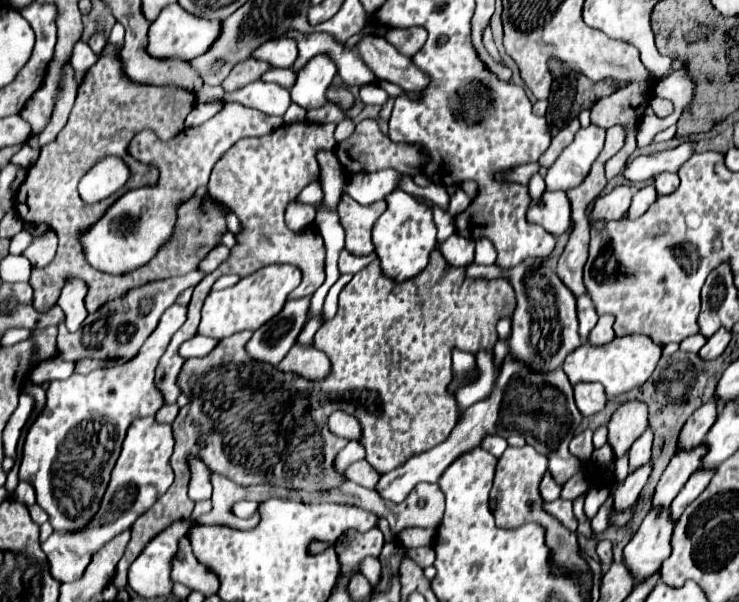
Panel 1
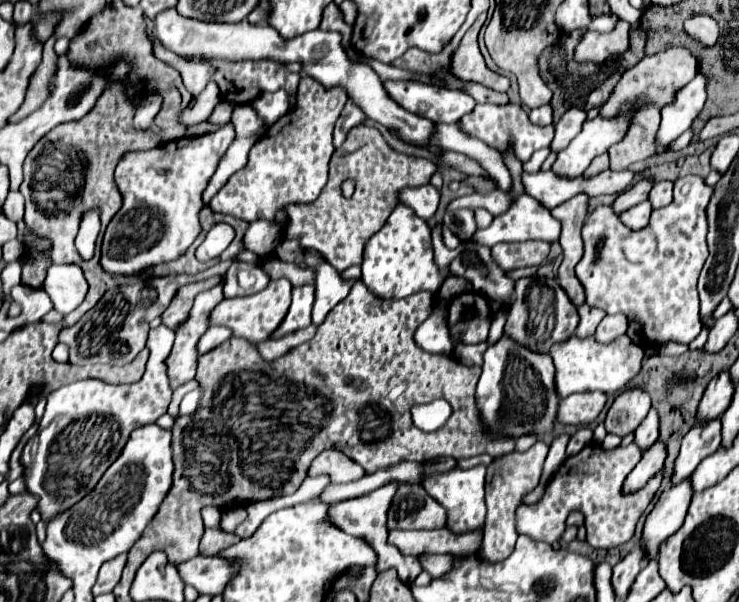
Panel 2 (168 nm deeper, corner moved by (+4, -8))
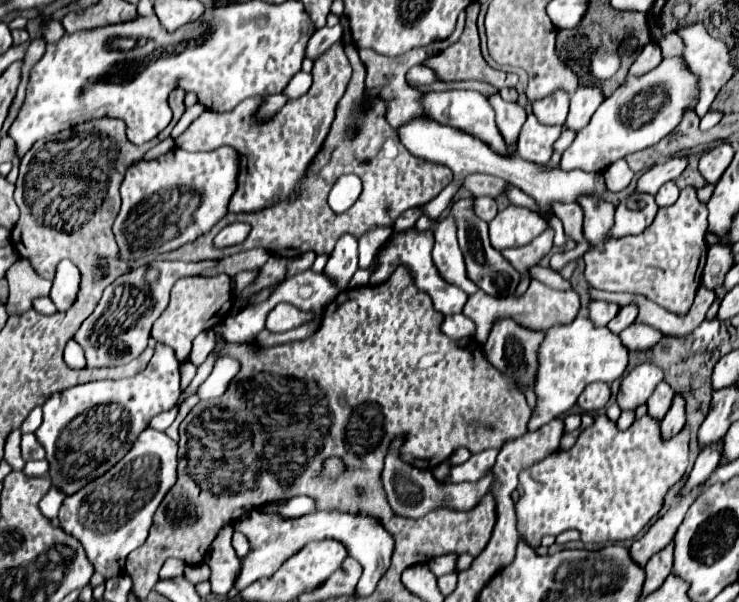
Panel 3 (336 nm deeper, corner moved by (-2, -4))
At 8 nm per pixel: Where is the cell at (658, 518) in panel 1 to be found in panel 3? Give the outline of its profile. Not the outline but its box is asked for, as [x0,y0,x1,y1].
[685,439,723,493]

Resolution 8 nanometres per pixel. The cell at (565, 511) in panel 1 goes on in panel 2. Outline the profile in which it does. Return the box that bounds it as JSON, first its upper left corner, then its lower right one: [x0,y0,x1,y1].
[517,443,661,549]

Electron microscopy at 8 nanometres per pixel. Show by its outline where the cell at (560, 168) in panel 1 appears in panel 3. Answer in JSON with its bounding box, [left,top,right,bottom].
[561,57,699,173]

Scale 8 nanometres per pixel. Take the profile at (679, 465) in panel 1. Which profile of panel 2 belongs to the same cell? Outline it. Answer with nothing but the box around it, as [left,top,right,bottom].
[671,419,721,485]

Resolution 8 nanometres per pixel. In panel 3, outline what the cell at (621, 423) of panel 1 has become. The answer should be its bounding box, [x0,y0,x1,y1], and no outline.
[617,363,663,409]

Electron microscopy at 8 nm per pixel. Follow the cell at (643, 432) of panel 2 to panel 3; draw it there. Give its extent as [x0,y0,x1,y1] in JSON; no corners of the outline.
[647,381,675,417]

